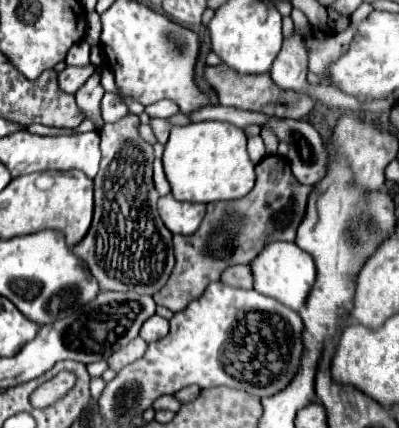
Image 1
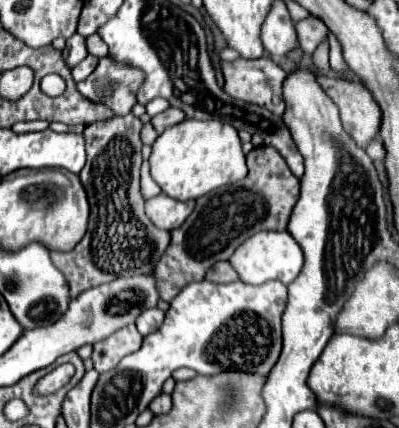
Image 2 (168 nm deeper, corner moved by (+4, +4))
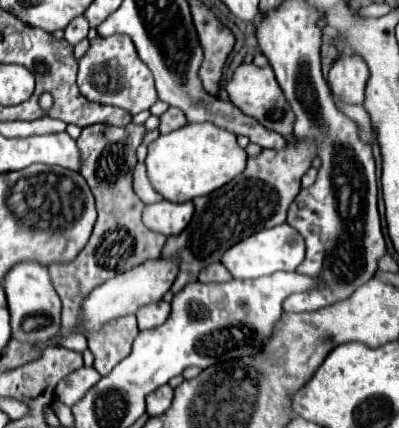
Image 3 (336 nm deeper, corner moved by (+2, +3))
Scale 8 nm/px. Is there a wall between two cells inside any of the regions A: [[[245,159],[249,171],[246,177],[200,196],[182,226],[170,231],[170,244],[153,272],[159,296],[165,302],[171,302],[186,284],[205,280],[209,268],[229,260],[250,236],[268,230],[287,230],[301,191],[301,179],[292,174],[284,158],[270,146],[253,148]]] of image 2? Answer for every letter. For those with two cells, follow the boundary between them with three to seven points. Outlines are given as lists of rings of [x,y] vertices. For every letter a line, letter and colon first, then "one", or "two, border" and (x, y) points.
A: one

